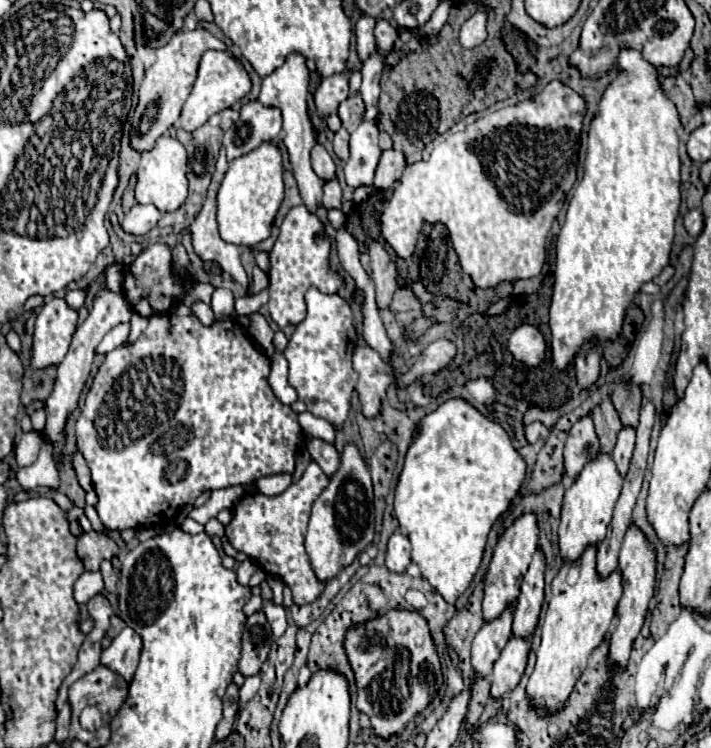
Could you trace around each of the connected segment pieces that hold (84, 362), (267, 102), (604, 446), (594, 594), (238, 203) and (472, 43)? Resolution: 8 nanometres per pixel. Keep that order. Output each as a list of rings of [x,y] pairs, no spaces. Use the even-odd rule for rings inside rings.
[[[101,287],[97,293],[95,293],[95,299],[93,299],[93,309],[89,313],[89,317],[85,319],[85,323],[73,333],[73,341],[71,341],[71,347],[65,355],[65,359],[61,361],[61,365],[57,367],[57,377],[55,377],[55,385],[53,385],[53,391],[51,395],[47,397],[45,401],[45,413],[47,413],[47,425],[45,425],[45,435],[47,439],[51,441],[53,445],[53,461],[57,465],[63,463],[65,459],[65,425],[67,425],[67,419],[71,417],[71,413],[75,411],[77,403],[79,403],[79,395],[85,387],[85,381],[89,377],[89,371],[91,371],[91,363],[93,363],[93,357],[95,357],[95,347],[99,345],[99,341],[103,339],[103,335],[113,329],[115,325],[119,323],[127,323],[131,319],[131,309],[125,301],[125,297],[121,293],[113,293],[109,291],[107,287]]]
[[[293,53],[293,55],[287,57],[285,65],[281,65],[269,77],[263,79],[259,101],[265,107],[277,107],[281,111],[281,117],[283,117],[283,145],[287,147],[287,153],[289,153],[291,171],[297,179],[303,203],[307,205],[307,209],[311,213],[317,213],[317,209],[321,207],[323,181],[311,169],[311,149],[315,145],[315,131],[313,131],[313,125],[311,125],[311,119],[309,119],[309,113],[307,113],[307,95],[309,95],[307,87],[309,87],[309,69],[305,67],[305,57],[301,57],[299,53]]]
[[[607,397],[593,409],[593,423],[601,441],[601,453],[611,453],[617,441],[617,433],[621,431],[623,425]]]
[[[589,547],[585,551],[585,555],[581,557],[577,583],[569,585],[567,583],[567,573],[559,573],[553,579],[553,585],[551,585],[551,601],[549,601],[549,607],[547,607],[545,623],[541,627],[541,645],[537,649],[537,663],[535,663],[535,669],[531,673],[531,677],[529,677],[529,683],[527,683],[529,705],[535,711],[545,711],[549,717],[557,715],[565,707],[565,701],[569,699],[569,695],[571,695],[577,679],[581,677],[583,669],[587,667],[587,657],[605,639],[607,629],[611,625],[611,619],[615,615],[617,601],[621,599],[621,575],[619,575],[619,571],[611,573],[607,579],[601,579],[597,575],[597,569],[595,569],[595,553],[597,553],[595,547]]]
[[[263,143],[245,157],[239,157],[237,161],[229,163],[229,171],[223,177],[223,183],[217,193],[217,223],[219,223],[219,235],[223,241],[241,245],[241,247],[253,247],[261,241],[265,241],[271,235],[271,225],[275,219],[275,213],[283,201],[283,159],[279,147],[271,143]]]
[[[479,5],[477,13],[461,25],[459,43],[461,43],[465,49],[473,49],[473,47],[481,45],[481,43],[487,39],[485,23],[487,23],[487,7],[485,7],[485,5]]]

